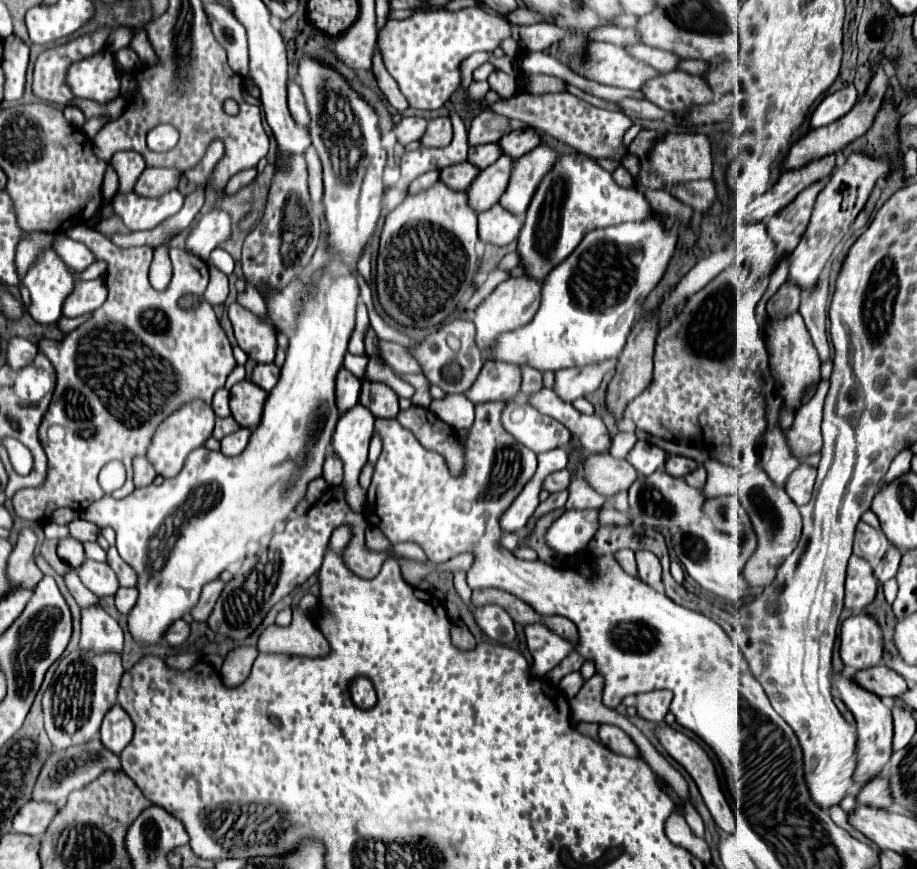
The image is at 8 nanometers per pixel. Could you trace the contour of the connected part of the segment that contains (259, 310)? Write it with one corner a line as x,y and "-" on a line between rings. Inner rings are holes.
247,286
245,294
239,294
237,296
237,302
241,306
245,306
247,310
251,310
255,316
259,316
261,320
267,318
267,304
259,298
259,294
253,290
253,286

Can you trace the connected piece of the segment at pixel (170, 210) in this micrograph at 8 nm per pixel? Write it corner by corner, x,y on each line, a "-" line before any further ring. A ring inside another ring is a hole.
171,190
159,198
143,198
135,192
119,192
113,196
111,206
123,224
131,230
151,230
165,218
177,214
185,196
179,190

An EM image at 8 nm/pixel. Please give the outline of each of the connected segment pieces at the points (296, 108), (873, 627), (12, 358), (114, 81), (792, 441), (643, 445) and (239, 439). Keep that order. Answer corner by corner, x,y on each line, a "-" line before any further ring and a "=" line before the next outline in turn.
295,80
287,82
287,104
289,104
289,112
295,118
295,122
307,126
309,124
309,112
307,112
301,88
299,88
299,84
=
867,614
849,616
841,624
841,660
853,670
877,666
883,656
883,634
877,620
=
13,338
9,342
9,348
7,348
7,364
13,368
13,370
21,370
25,366
29,366
35,356
37,356
37,346
25,338
=
103,50
71,64
65,76
65,84
77,98
87,98
103,106
113,102
119,96
119,76
113,54
=
821,380
813,398
799,408
795,414
793,426
785,432
787,442
797,458
805,458
821,450
821,416
823,416
823,400
829,390
829,382
=
639,440
633,450
629,452
627,460
633,464
633,468
637,472
641,472
643,476
649,476
651,472
657,472
657,470
663,470
663,464
667,460
667,452
657,448
655,444
649,444
649,442
643,442
=
239,428
237,432
233,432
231,436
225,436
223,442
221,442
221,452
225,456
239,456
247,444
249,444
249,436
251,436
251,430
249,428

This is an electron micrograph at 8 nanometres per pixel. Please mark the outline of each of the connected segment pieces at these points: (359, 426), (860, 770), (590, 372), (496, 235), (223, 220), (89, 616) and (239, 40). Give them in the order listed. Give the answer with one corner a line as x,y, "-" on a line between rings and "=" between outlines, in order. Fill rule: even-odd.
357,404
355,408
347,410
345,414
341,414
339,422
337,422
337,428
335,428
335,434
333,434
333,450
337,454
337,458
343,462
343,490
345,490
345,498
347,498
347,504
351,506
353,512
361,512
363,510
363,504
365,504
365,490
359,486
359,474
361,474
361,468
365,466
367,462
367,450
369,450
369,440
373,436
373,414
363,408
361,404
=
841,672
833,674
833,688
839,692
843,704
851,710
857,722
857,770
855,770
855,784
863,784
869,778
877,776
891,758
891,738
893,738
893,720
891,708
887,708
879,696
859,686
855,680
845,678
=
603,362
603,364
597,364
597,366
559,370
559,372
555,372
553,392
563,402
573,402
575,398
597,390
605,372
611,370
613,366
615,366
615,362
=
495,204
491,210
479,214
479,238
495,246
507,246
517,240
523,220
=
213,208
207,214
203,214
195,228
189,232
185,250
201,260
207,260
207,256
219,248
227,238
231,236
231,216
225,210
=
101,606
97,608
83,608
81,610
81,642
79,646
83,650
89,652
115,652
115,654
123,654
123,630
117,624
117,620
113,620
=
205,4
213,34
217,42
227,50
229,66
235,74
249,76
249,54
247,54
247,34
241,22
221,4

